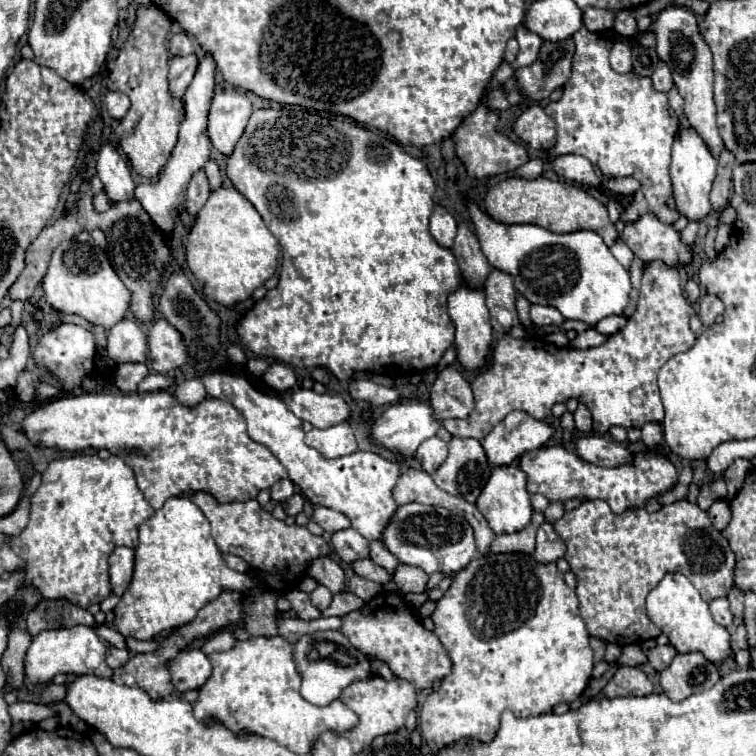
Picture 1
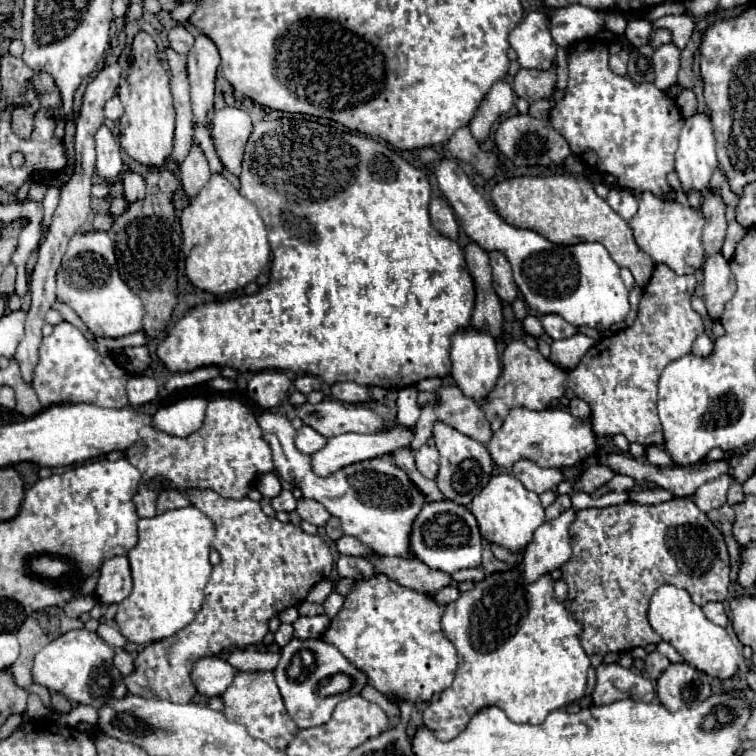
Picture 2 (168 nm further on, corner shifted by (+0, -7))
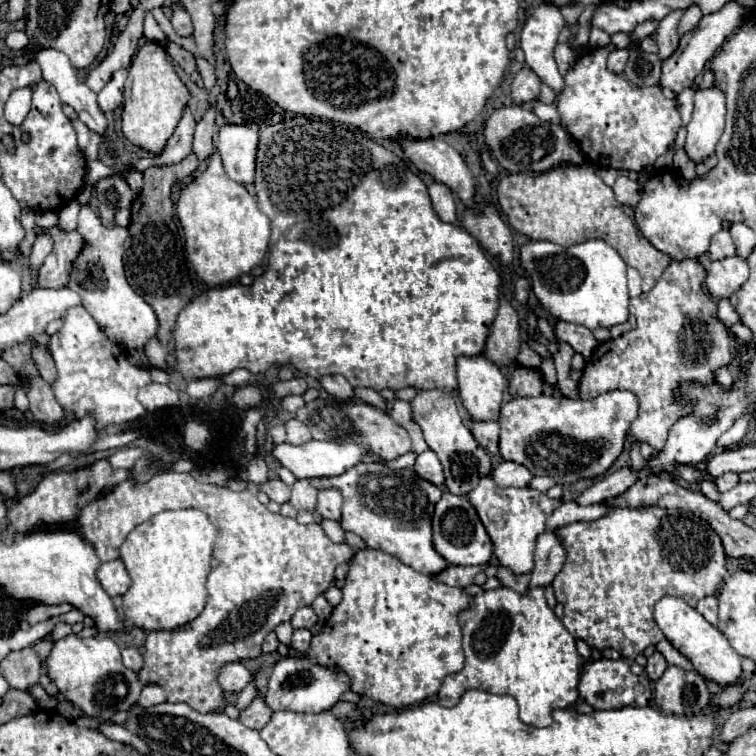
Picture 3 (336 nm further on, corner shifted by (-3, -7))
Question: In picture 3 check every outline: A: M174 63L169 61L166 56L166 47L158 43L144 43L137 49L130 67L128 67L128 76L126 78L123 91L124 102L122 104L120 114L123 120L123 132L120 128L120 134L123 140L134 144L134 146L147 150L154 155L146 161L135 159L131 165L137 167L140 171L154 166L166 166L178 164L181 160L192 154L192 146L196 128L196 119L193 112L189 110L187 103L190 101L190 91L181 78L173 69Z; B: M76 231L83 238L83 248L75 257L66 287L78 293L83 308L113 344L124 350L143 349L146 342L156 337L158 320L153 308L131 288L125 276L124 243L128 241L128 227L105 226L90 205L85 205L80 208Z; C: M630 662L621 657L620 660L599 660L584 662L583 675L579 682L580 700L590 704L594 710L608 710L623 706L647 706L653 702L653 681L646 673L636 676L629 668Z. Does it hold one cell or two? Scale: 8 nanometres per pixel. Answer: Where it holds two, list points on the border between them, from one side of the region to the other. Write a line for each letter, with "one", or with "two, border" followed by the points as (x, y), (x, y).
A: two, border (186, 104), (164, 148), (154, 156)
B: one
C: one

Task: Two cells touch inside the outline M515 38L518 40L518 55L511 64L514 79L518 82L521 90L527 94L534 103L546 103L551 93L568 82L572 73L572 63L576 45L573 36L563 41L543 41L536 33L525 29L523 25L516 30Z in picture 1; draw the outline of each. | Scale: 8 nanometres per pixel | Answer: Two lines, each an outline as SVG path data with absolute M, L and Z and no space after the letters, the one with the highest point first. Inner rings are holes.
M520 25L518 30L516 30L515 38L518 40L520 49L518 49L516 60L511 64L513 72L518 71L522 67L532 65L538 59L538 54L543 44L542 38L538 37L536 33L525 29L523 25Z
M573 36L563 41L543 41L538 59L514 72L514 79L528 98L544 104L571 77L575 50Z

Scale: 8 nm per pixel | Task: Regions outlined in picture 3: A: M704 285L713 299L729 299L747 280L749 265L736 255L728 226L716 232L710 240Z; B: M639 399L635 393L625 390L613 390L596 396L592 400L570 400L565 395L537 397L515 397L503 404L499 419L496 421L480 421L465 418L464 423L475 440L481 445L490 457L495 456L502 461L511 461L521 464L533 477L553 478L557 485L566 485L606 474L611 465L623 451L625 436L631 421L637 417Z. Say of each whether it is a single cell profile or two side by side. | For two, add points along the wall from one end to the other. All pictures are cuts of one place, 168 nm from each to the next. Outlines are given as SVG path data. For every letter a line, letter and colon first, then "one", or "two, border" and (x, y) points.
A: two, border (736, 255), (722, 258), (709, 261)
B: two, border (496, 420), (499, 427), (497, 444), (499, 458)

